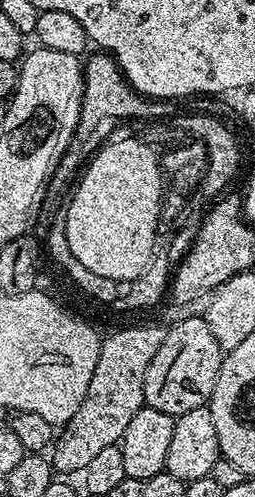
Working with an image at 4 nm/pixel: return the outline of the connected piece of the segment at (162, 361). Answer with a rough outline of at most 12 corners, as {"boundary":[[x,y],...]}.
{"boundary":[[203,316],[171,325],[146,370],[145,405],[205,407],[221,359]]}

